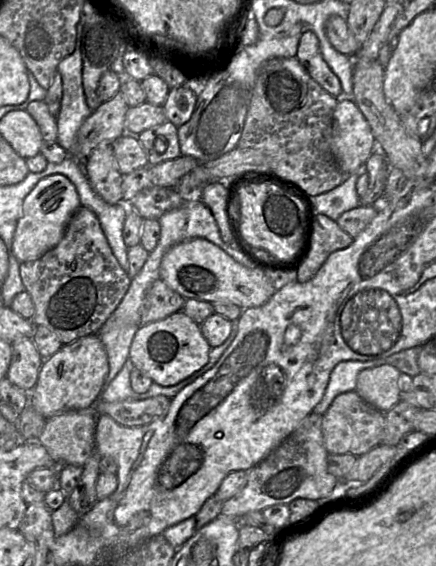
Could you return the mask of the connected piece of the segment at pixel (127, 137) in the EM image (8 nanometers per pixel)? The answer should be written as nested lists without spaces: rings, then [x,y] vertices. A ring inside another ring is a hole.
[[[125,133],[113,142],[114,155],[122,175],[148,167],[148,159],[137,136]]]

